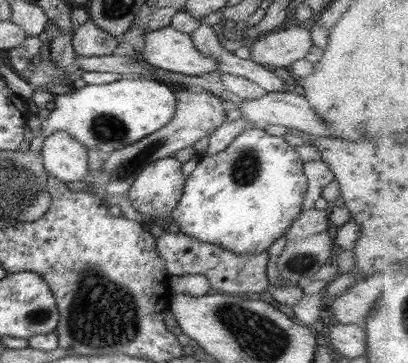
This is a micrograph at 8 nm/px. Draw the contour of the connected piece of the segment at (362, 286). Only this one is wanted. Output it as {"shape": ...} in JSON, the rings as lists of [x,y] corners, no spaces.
{"shape":[[[366,278],[363,283],[353,284],[339,296],[335,297],[330,304],[331,312],[339,324],[356,324],[363,328],[367,314],[370,313],[370,308],[374,305],[379,293],[380,281]]]}

